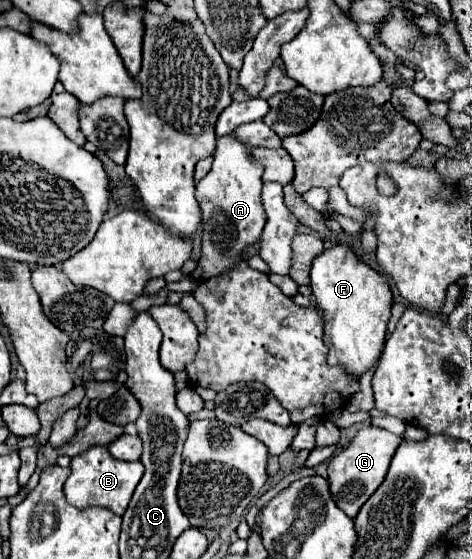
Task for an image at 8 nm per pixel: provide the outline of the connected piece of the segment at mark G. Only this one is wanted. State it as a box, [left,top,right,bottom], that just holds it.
[327,425,403,517]

